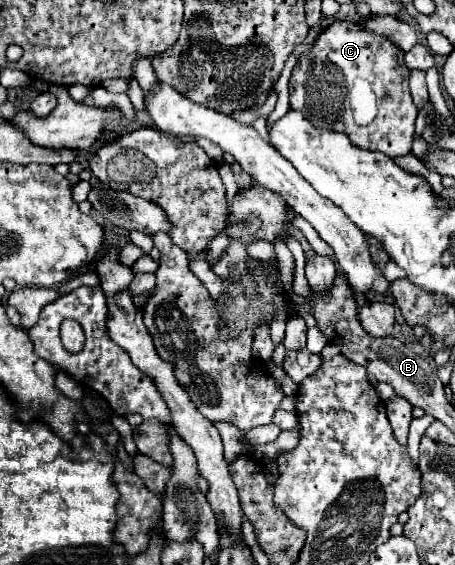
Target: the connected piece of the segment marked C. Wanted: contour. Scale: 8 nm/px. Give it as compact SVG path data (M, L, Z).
M335 22L323 34L319 34L313 52L301 60L299 68L293 70L289 80L289 96L293 110L303 112L303 116L307 116L307 120L311 120L315 126L319 120L331 130L345 132L359 148L379 150L391 158L411 152L415 118L419 110L409 94L409 70L403 62L403 50L387 36L367 32L359 24Z

